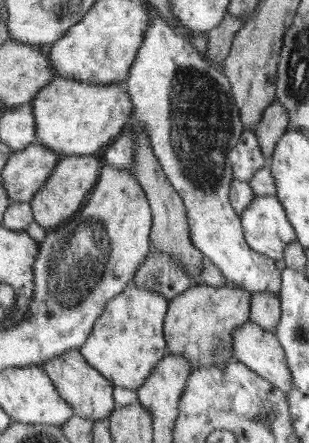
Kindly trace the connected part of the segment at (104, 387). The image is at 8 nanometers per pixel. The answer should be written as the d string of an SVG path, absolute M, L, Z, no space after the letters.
M71 350L62 357L47 361L43 367L51 376L60 395L75 408L76 415L96 422L104 417L110 417L112 411L118 409L114 384L92 367L81 351Z

